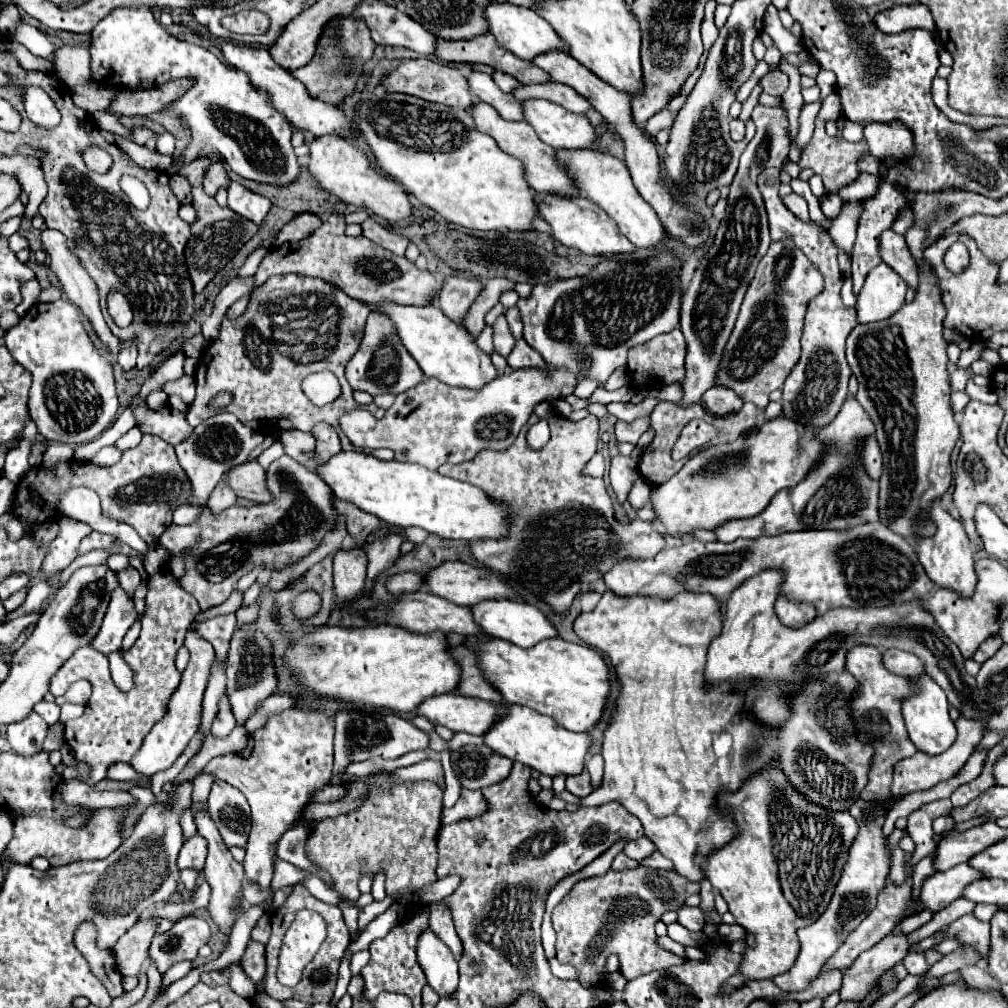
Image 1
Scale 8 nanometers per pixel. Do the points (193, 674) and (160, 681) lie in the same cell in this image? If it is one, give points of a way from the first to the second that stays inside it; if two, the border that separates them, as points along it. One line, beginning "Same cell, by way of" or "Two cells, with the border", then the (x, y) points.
Two cells, with the border (148, 735), (154, 724), (157, 724), (158, 720), (161, 720), (166, 715), (167, 701), (169, 701), (174, 690), (178, 688), (181, 681), (181, 673)

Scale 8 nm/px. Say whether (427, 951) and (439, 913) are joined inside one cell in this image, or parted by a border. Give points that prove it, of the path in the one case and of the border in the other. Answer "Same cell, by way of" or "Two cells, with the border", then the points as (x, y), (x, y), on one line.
Two cells, with the border (429, 927), (450, 948), (457, 959)

